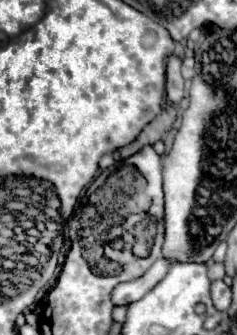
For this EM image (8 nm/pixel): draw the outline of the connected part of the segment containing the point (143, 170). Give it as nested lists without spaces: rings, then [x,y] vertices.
[[[144,146],[140,152],[132,154],[124,160],[126,164],[132,164],[140,170],[140,174],[148,182],[148,194],[152,198],[150,208],[146,210],[146,216],[152,216],[156,222],[162,220],[162,208],[164,208],[164,192],[162,192],[162,160],[154,152],[152,146]]]

